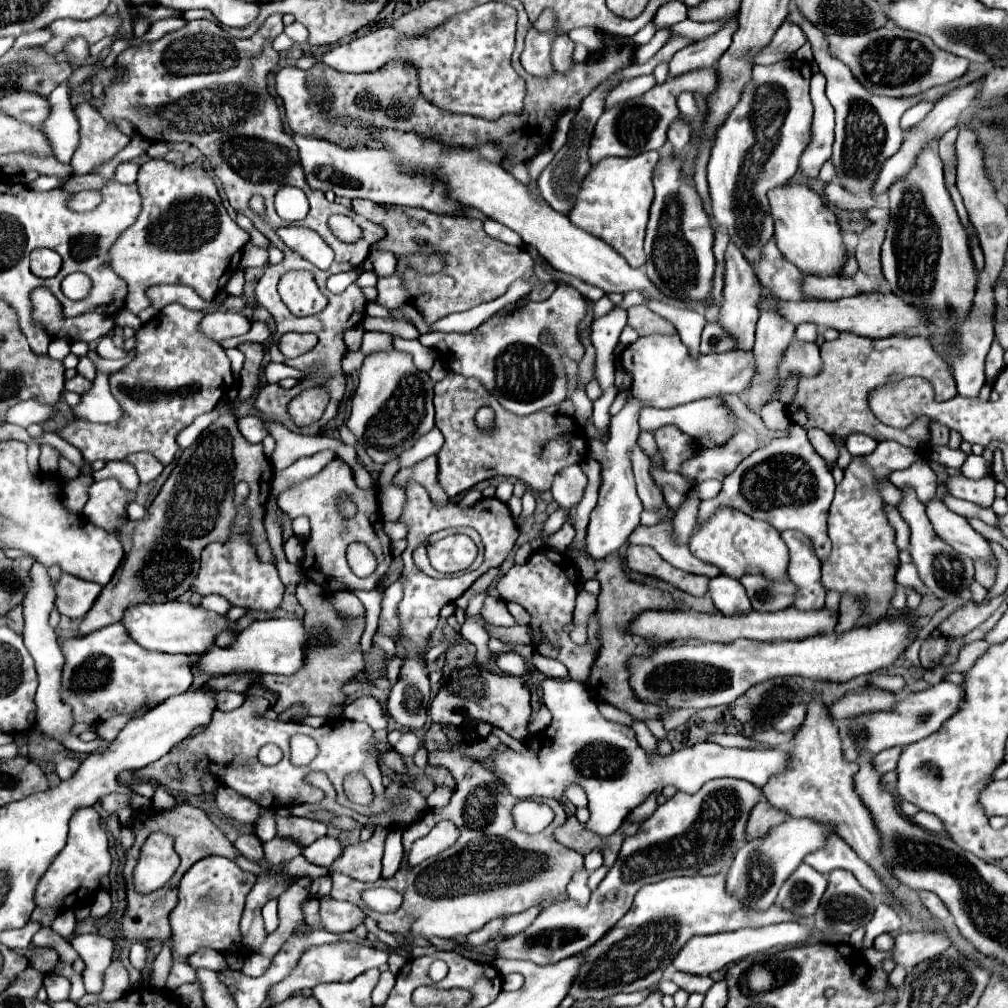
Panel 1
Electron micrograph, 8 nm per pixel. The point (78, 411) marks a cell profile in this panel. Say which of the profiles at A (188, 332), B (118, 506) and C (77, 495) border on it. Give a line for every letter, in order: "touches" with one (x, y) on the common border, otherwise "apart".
A: touches (114, 396)
B: apart
C: apart

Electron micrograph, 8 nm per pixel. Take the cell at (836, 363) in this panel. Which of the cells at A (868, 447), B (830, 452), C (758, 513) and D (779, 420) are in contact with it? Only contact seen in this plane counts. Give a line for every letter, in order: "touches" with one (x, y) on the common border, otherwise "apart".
A: touches (863, 433)
B: touches (820, 428)
C: touches (800, 428)
D: touches (788, 416)

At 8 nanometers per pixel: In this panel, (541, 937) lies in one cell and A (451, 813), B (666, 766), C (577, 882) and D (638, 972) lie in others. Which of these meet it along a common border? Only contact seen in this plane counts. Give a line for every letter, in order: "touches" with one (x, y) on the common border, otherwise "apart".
A: touches (553, 900)
B: touches (721, 777)
C: touches (577, 902)
D: touches (642, 887)

